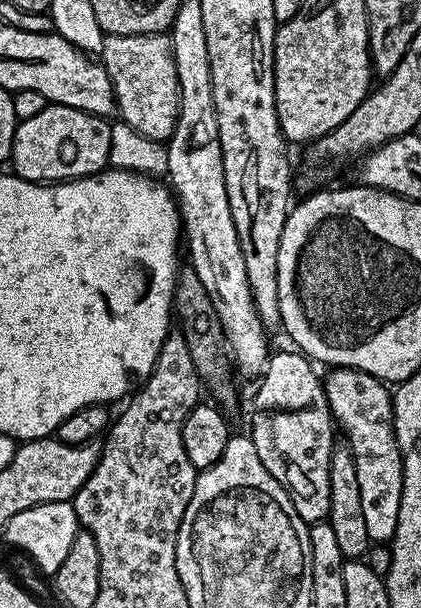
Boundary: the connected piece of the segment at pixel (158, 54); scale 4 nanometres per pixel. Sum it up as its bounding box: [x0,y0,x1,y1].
[99,33,179,142]

